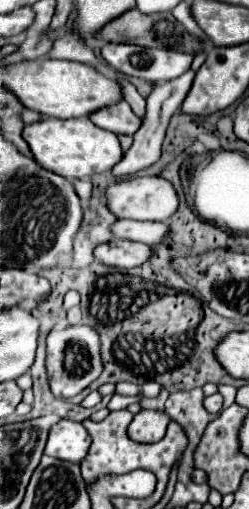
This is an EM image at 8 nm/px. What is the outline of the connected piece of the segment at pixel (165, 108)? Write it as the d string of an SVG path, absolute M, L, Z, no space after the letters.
M187 70L183 76L171 80L171 82L165 82L161 86L155 86L151 96L147 98L147 106L145 106L145 116L141 118L141 126L139 130L133 134L133 144L131 148L123 154L123 158L113 166L113 176L121 178L121 176L127 176L127 174L133 174L137 170L143 170L147 166L151 166L153 162L159 160L161 156L161 144L163 144L163 138L165 138L165 130L169 126L169 120L171 116L181 108L185 96L189 94L191 90L191 84L193 84L193 78L195 78L195 70Z

